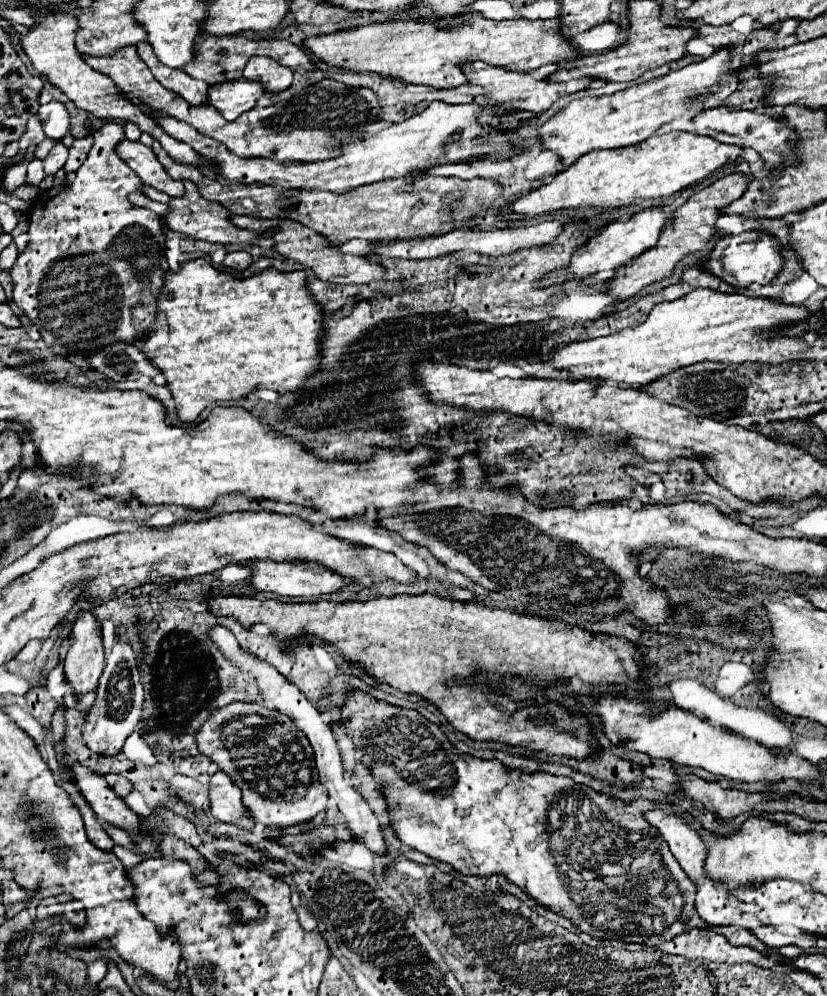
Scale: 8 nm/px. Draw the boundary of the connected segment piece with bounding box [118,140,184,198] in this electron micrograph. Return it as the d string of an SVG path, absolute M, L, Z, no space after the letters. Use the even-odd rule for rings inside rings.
M124 140L118 146L118 154L122 156L122 160L126 164L130 164L130 168L140 176L140 180L146 186L152 186L164 194L170 194L174 198L184 196L184 184L178 180L172 180L166 170L162 168L162 164L158 162L156 154L152 152L152 148L144 146L142 142L130 142Z

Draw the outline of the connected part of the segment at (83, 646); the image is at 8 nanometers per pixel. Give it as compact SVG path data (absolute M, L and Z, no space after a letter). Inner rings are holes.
M80 610L76 614L72 638L74 642L64 658L64 674L72 684L74 694L82 698L86 692L96 688L106 662L98 618L90 610Z

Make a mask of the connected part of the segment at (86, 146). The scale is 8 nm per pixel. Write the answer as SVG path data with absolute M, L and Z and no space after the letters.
M84 136L84 138L74 138L74 144L70 146L70 156L64 164L64 170L66 172L72 172L72 170L78 170L78 166L86 160L90 148L94 144L94 138L92 136Z

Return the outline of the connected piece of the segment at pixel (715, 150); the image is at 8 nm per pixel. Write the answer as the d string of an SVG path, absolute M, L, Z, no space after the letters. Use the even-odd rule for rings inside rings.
M674 130L662 136L650 136L636 146L588 152L580 156L580 160L576 160L570 168L556 174L550 184L544 184L528 196L518 198L512 204L512 210L518 214L536 216L560 208L618 208L632 204L632 200L636 198L670 196L682 188L704 180L726 162L734 162L742 154L742 150L742 146L722 144L710 136Z

